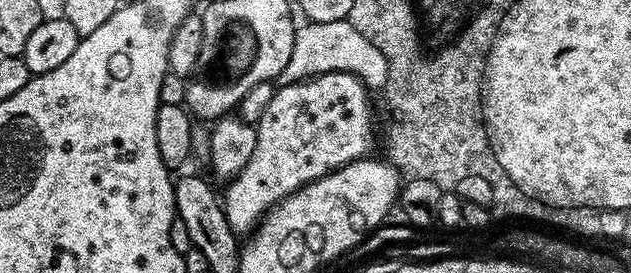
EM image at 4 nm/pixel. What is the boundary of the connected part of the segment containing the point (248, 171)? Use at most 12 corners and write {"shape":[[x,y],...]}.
{"shape":[[325,72],[275,90],[225,184],[249,236],[294,191],[373,152],[370,95]]}

